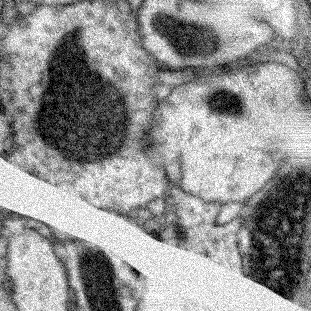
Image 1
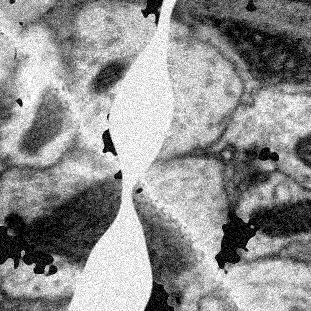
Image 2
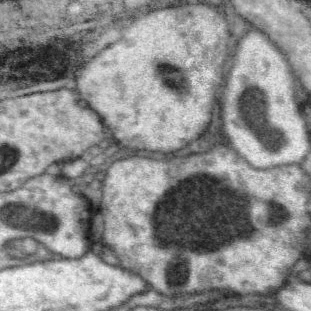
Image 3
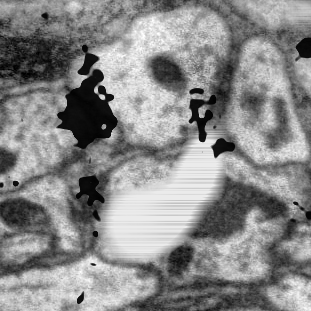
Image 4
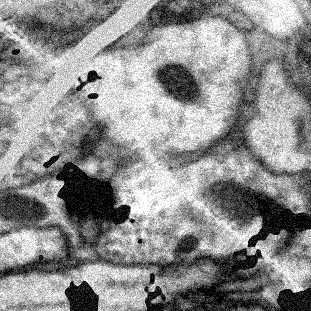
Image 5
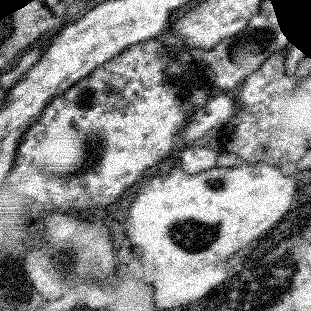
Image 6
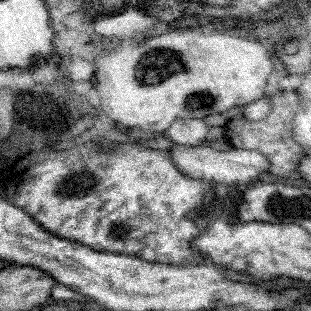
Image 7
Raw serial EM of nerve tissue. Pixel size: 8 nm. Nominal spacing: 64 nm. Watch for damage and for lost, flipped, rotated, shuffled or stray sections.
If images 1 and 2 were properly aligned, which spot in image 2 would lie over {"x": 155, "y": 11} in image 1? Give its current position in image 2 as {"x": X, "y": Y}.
{"x": 17, "y": 146}

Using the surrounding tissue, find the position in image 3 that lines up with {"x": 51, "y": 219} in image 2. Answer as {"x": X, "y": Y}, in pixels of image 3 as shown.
{"x": 245, "y": 217}

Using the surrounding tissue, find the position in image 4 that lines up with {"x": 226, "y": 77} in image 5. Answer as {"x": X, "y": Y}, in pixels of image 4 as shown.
{"x": 207, "y": 62}

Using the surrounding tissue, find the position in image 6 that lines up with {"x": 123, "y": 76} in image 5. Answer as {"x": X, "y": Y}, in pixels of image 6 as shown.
{"x": 236, "y": 214}

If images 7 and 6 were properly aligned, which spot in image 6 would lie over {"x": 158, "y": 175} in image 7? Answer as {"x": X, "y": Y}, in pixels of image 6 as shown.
{"x": 148, "y": 137}

